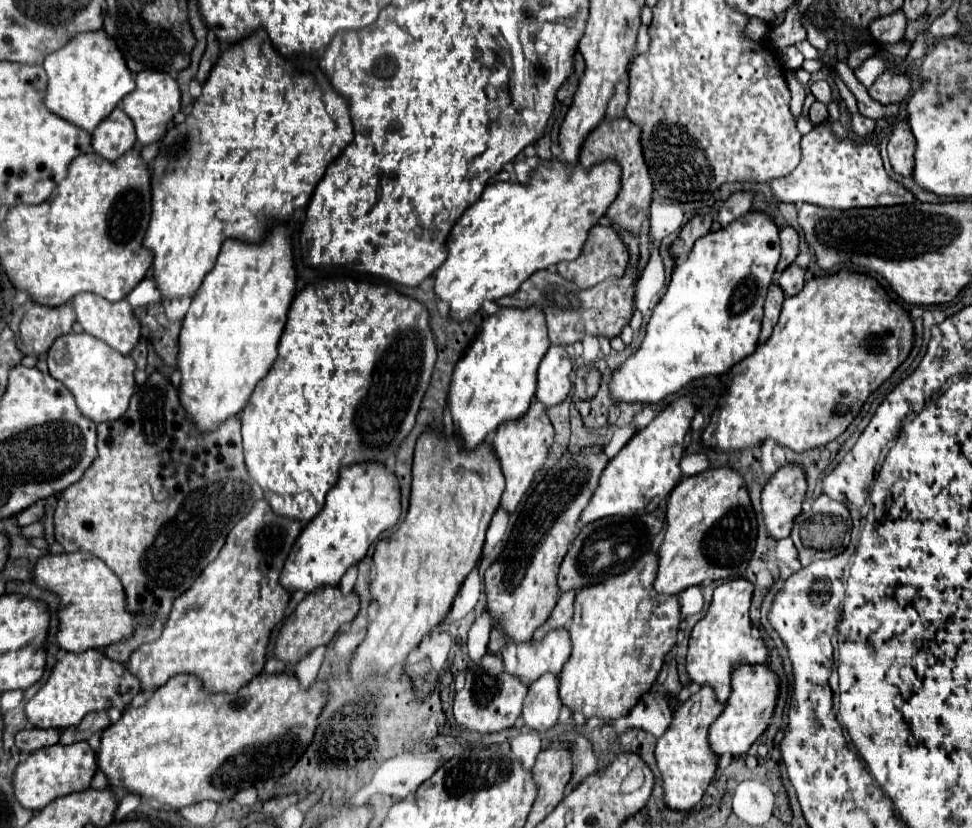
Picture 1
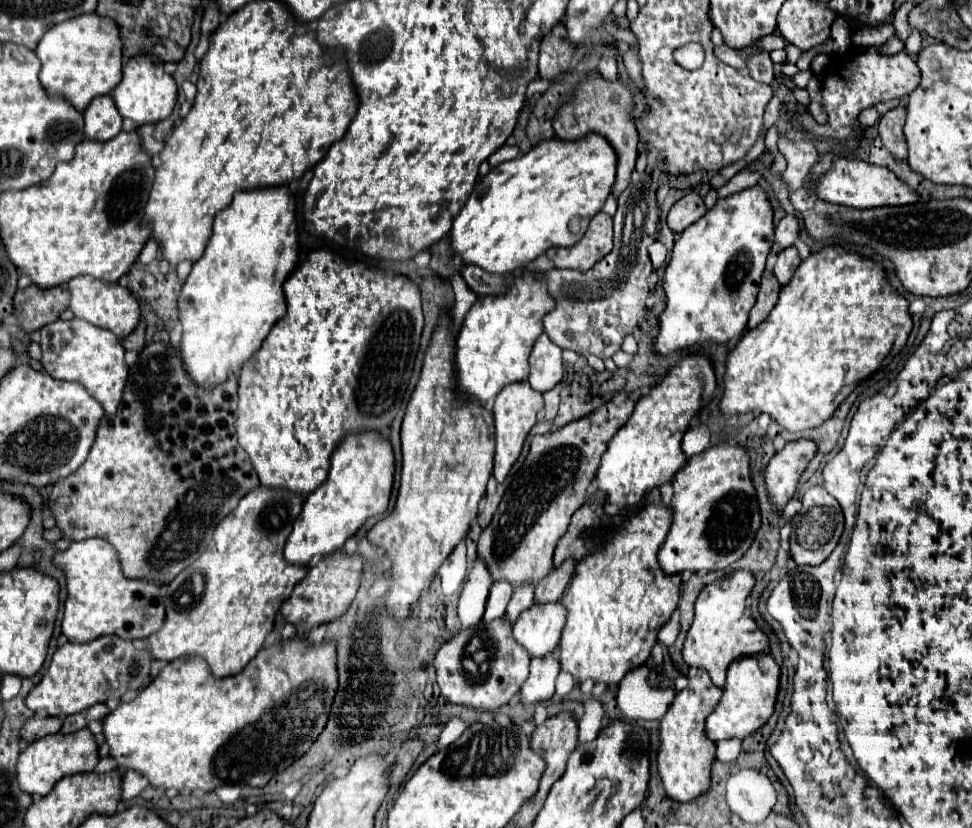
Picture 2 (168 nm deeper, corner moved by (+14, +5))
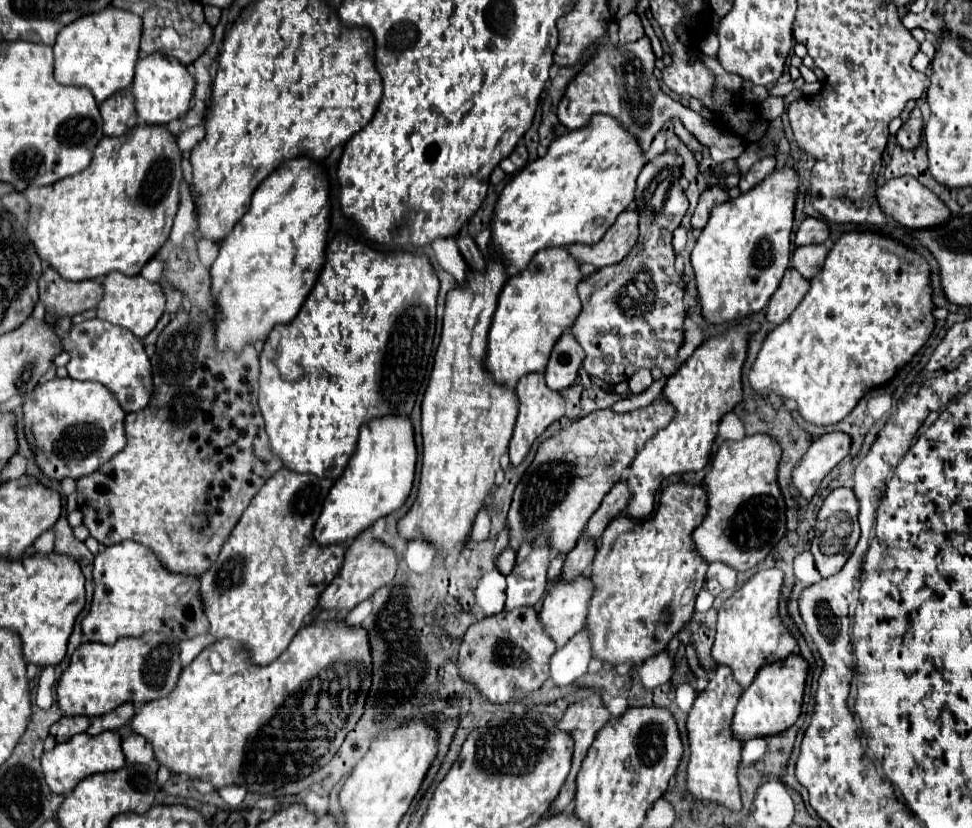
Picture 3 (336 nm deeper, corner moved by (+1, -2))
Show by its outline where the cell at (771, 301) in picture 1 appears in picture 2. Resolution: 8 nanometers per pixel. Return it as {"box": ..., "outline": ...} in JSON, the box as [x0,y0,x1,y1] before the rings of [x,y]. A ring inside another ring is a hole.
{"box":[749,270,781,328],"outline":[[[765,270],[763,278],[761,278],[761,288],[759,288],[759,296],[757,296],[757,302],[749,314],[749,328],[755,328],[759,322],[763,322],[769,312],[773,310],[775,302],[777,302],[777,296],[779,296],[779,290],[781,290],[781,284],[777,282],[777,278],[773,276],[773,272]]]}

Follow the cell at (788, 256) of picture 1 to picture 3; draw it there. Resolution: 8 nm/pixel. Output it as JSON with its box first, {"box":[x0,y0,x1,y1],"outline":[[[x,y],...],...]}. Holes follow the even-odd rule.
{"box":[796,217,830,245],"outline":[[[806,217],[796,233],[796,245],[812,245],[812,243],[826,243],[830,237],[830,227],[822,219]]]}

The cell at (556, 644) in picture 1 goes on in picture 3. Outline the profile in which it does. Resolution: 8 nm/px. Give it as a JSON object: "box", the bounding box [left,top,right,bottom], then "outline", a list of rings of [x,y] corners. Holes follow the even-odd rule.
{"box":[540,573,594,645],"outline":[[[582,573],[572,581],[556,581],[544,597],[540,619],[556,645],[566,645],[586,623],[588,603],[594,595],[594,581]]]}

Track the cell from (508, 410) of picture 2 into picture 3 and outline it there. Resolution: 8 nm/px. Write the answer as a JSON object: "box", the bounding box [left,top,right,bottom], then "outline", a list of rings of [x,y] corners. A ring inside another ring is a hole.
{"box":[510,373,564,465],"outline":[[[528,373],[526,377],[522,377],[516,385],[516,393],[520,399],[520,413],[514,425],[514,435],[510,439],[510,461],[512,465],[522,463],[522,459],[526,457],[530,445],[536,441],[536,437],[540,437],[548,425],[552,425],[554,421],[558,421],[564,415],[564,399],[558,391],[552,391],[546,381],[544,381],[544,373]]]}

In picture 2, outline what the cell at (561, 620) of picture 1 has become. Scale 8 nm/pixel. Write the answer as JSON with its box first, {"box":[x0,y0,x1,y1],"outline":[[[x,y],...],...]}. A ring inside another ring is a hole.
{"box":[533,562,575,604],"outline":[[[565,562],[565,566],[553,570],[543,582],[537,584],[535,588],[535,600],[533,604],[549,604],[549,602],[559,602],[561,594],[565,592],[565,586],[569,584],[571,576],[575,570],[575,562]]]}

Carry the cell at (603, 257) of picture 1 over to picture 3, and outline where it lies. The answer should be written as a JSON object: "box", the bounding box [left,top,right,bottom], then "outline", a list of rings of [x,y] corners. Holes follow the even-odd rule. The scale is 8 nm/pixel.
{"box":[568,211,638,269],"outline":[[[624,211],[596,245],[574,243],[568,251],[580,263],[592,263],[598,269],[620,263],[638,241],[638,211]]]}

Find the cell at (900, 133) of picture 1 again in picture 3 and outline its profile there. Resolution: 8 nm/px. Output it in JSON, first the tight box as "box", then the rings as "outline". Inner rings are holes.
{"box":[896,107,922,149],"outline":[[[914,107],[908,121],[896,133],[896,141],[902,149],[914,149],[920,143],[920,133],[922,133],[922,113],[918,107]]]}

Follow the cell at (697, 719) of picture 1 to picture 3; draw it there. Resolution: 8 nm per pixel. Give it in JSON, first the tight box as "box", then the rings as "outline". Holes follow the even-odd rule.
{"box":[688,665,742,811],"outline":[[[726,665],[716,669],[710,685],[696,697],[688,715],[688,739],[690,739],[690,763],[688,763],[688,791],[706,801],[720,803],[732,811],[742,809],[738,765],[742,753],[742,741],[732,735],[734,707],[742,695],[742,687],[736,683],[732,671]]]}

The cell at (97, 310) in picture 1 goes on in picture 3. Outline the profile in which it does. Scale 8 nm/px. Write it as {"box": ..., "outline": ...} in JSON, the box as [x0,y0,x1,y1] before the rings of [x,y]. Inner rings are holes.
{"box":[98,273,166,339],"outline":[[[110,273],[104,279],[104,297],[98,305],[98,319],[130,329],[136,337],[144,339],[158,323],[166,309],[166,295],[160,283],[146,281],[142,275],[126,277],[122,273]]]}

